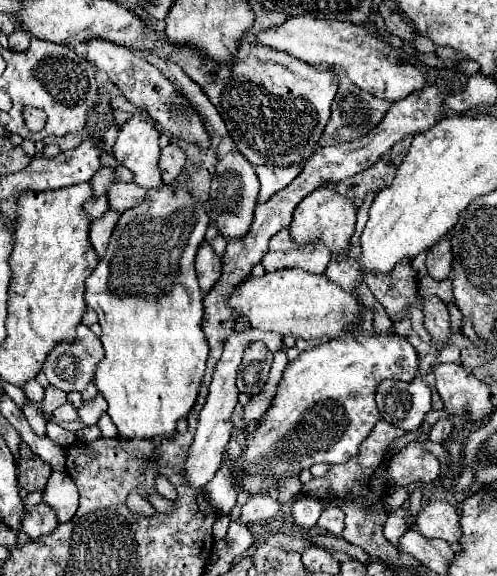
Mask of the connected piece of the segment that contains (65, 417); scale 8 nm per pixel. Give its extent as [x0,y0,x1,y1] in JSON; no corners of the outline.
[53,401,77,423]

